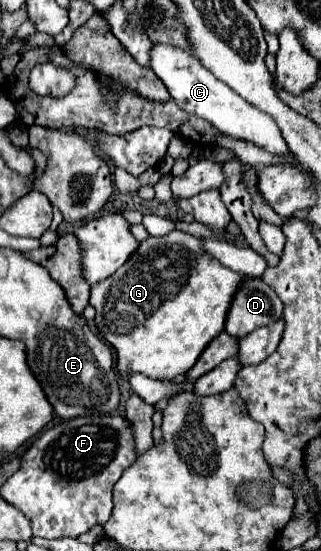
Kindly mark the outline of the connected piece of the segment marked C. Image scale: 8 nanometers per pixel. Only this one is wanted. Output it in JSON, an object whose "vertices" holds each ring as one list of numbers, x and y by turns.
{"vertices":[[155,44,149,56,151,56,151,70,167,86,171,98,181,110,207,120,211,126,215,126,219,132,227,136,251,142,275,156,289,154,289,146,285,144,275,120,269,114,255,108,253,104,249,104,247,100,243,100,239,94,235,94,225,82,217,80,207,68,201,66,201,62,193,54,173,44]]}

